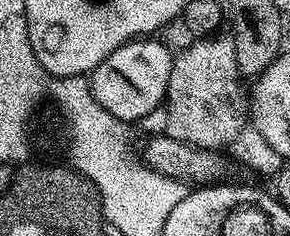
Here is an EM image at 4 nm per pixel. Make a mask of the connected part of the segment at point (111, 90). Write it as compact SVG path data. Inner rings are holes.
M136 39L125 42L109 59L102 61L89 74L93 99L119 121L138 123L142 117L166 102L169 71L175 62L172 50L159 39Z

